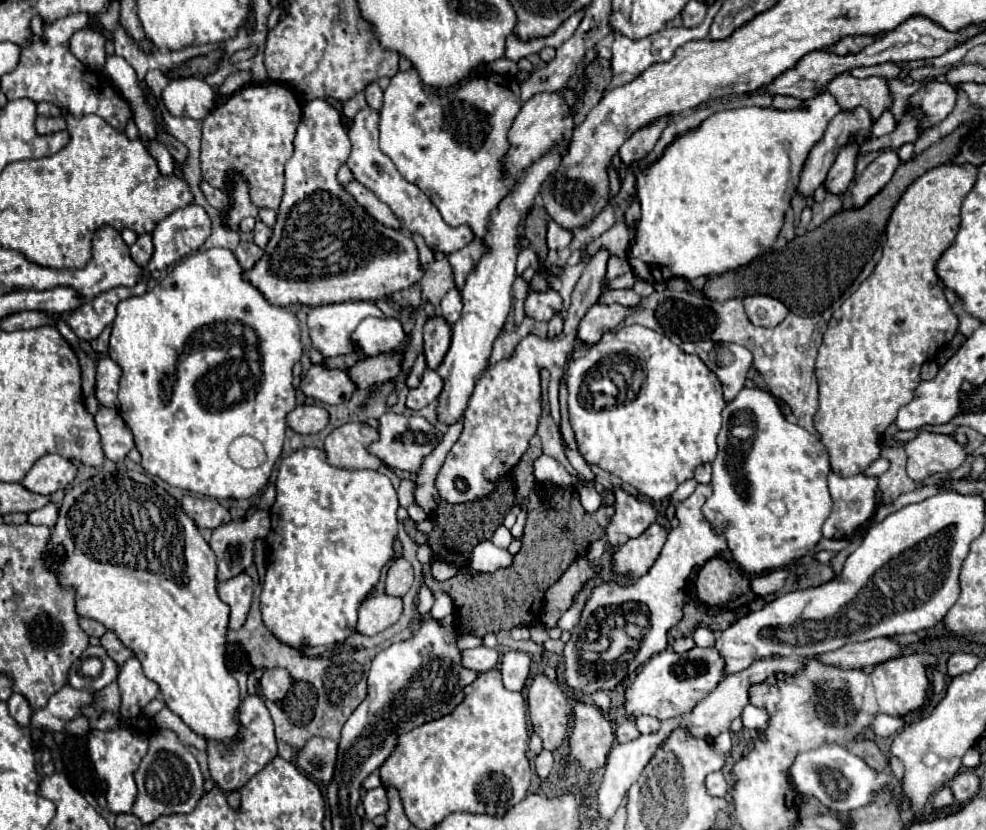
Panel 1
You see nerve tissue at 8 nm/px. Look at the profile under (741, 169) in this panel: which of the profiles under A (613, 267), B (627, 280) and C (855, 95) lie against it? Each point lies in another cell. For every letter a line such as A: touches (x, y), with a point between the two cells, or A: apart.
A: touches (629, 263)
B: touches (636, 274)
C: touches (835, 98)

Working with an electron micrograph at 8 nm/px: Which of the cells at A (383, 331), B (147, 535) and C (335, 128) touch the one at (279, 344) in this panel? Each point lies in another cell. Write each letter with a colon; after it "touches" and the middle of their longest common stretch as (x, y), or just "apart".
A: apart
B: touches (147, 473)
C: touches (262, 293)

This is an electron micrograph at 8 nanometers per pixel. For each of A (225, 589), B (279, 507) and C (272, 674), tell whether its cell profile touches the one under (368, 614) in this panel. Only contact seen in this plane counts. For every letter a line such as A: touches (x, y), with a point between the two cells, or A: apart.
A: apart
B: touches (358, 610)
C: apart

